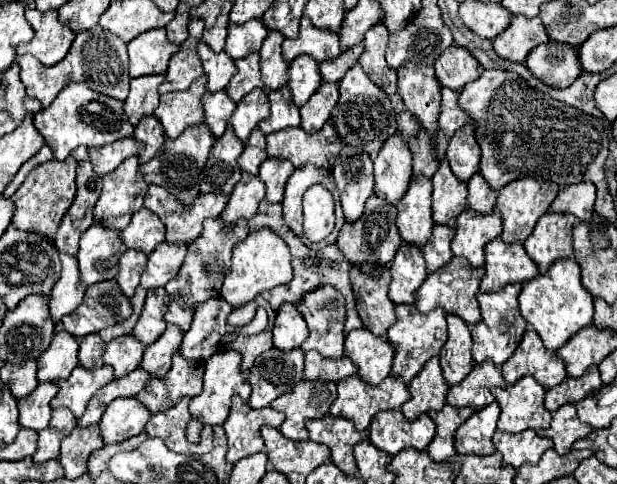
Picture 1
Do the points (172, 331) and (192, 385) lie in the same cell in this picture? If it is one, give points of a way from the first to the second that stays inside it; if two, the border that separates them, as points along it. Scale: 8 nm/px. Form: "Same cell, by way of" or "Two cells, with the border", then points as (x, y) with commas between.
Two cells, with the border (151, 378), (163, 378), (172, 367), (172, 356), (175, 353), (177, 353)

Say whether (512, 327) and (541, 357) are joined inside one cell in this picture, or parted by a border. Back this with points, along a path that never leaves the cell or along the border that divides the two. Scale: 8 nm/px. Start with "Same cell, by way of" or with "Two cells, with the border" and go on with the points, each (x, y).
Two cells, with the border (500, 368), (512, 357), (512, 354), (514, 354), (514, 352), (516, 351), (517, 345), (522, 341), (523, 335), (527, 332), (527, 329), (529, 328)

